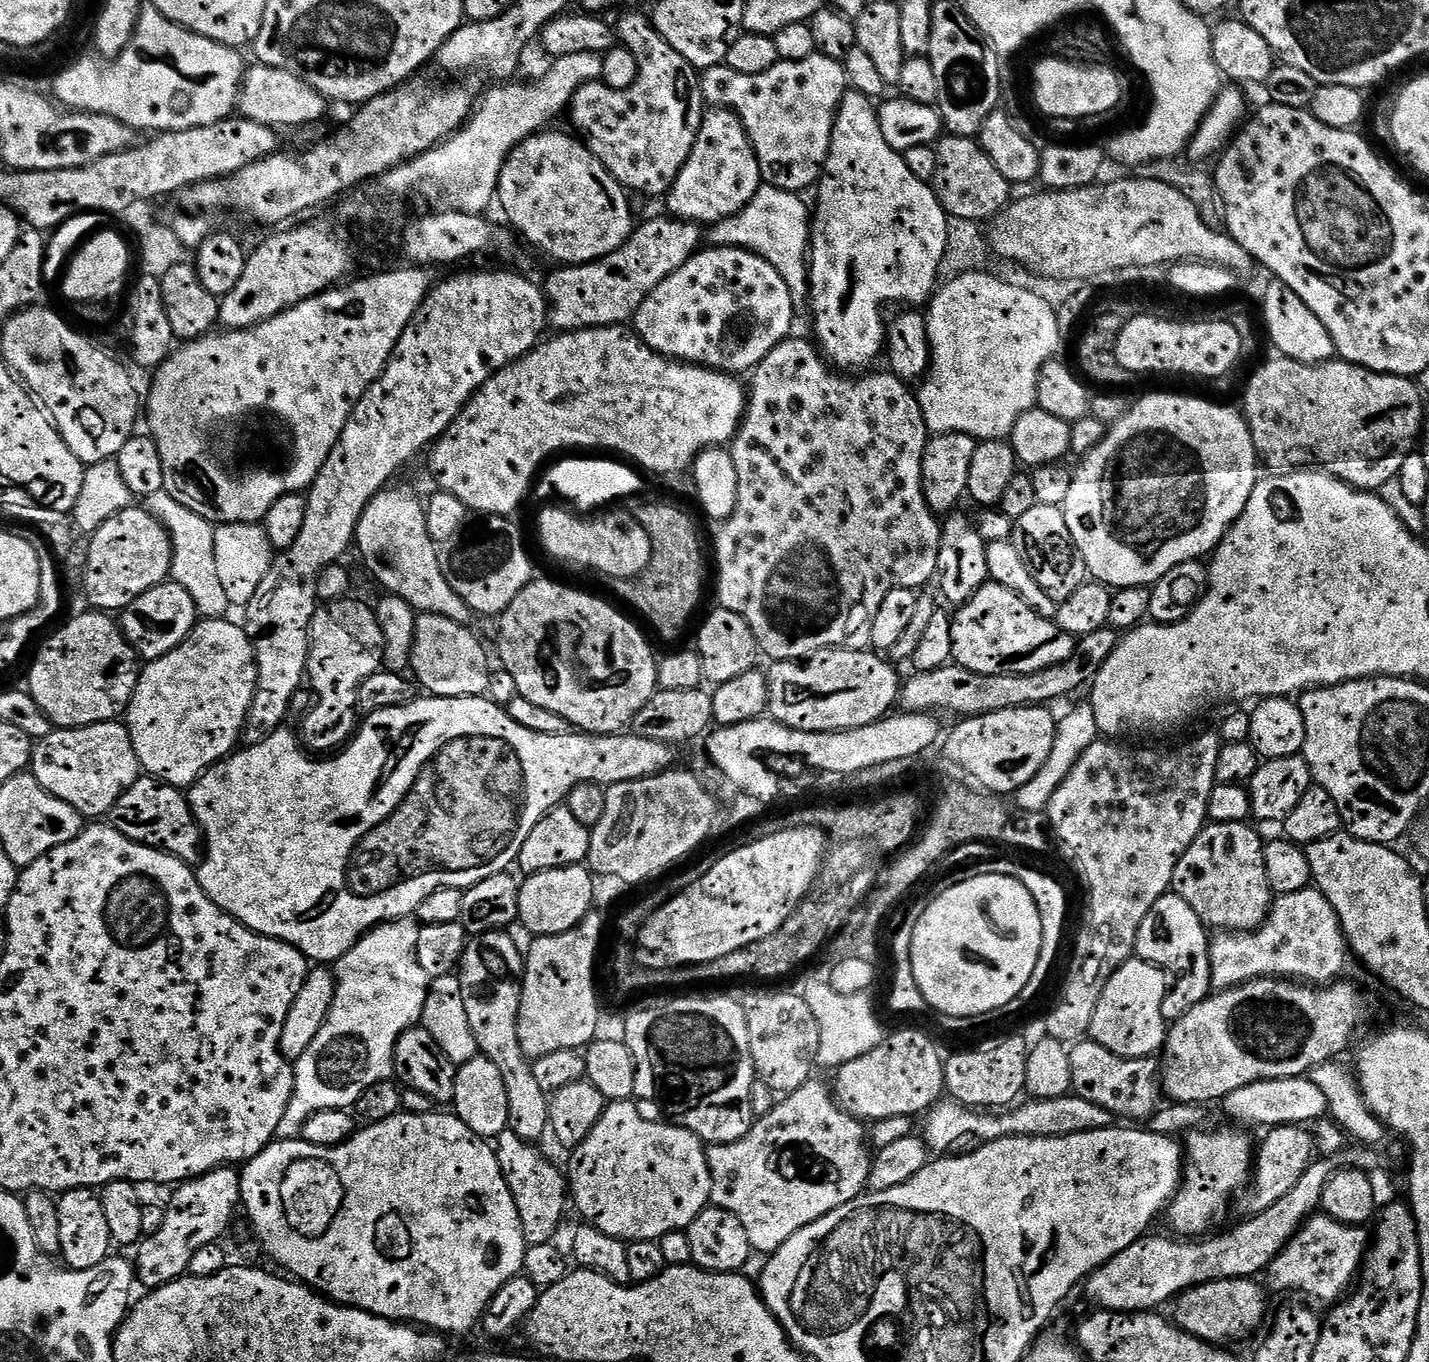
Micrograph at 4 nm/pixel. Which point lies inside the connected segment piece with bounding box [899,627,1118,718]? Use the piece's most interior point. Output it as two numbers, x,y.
951,688

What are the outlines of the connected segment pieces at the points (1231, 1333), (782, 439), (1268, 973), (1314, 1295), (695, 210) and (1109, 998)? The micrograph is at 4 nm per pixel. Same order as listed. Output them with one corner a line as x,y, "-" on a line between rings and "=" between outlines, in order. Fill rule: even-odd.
1240,1277
1197,1285
1179,1297
1175,1321
1192,1336
1212,1344
1242,1336
1256,1329
1266,1314
1266,1296
1256,1283
1253,1279
=
789,338
787,340
783,340
781,344
778,346
774,346
774,350
770,350
770,354
766,354
766,358
762,358
762,362
756,365
754,371
751,373
750,379
752,379
752,388
750,384
750,391
746,396
746,415
742,421
741,428
739,433
731,445
730,455
732,457
732,461
734,462
734,470
738,470
738,502
734,506
734,514
730,516
728,520
723,521
720,533
716,536
716,596
720,601
718,601
719,607
725,608
726,610
730,610
734,614
738,614
742,618
746,618
746,622
750,626
750,630
757,634
763,634
763,632
769,632
768,636
768,645
763,645
762,652
766,655
771,656
770,660
774,662
779,662
781,660
795,660
797,662
801,660
808,659
809,656
814,655
816,652
820,652
823,648
850,648
850,642
848,641
848,636
832,636
832,624
834,624
834,612
836,612
836,626
838,624
842,624
842,620
844,618
848,618
846,616
846,612
850,612
850,620
848,620
848,626
856,626
856,618
852,618
852,614
856,612
856,610
860,610
860,606
864,606
866,608
866,616
869,616
872,620
874,618
874,614
878,614
878,606
882,606
882,602
886,602
886,594
890,594
894,590
902,590
903,588
911,588
913,590
923,589
924,583
927,582
928,579
935,577
937,575
937,564
939,562
939,542
941,536
941,527
936,525
932,527
929,532
924,532
924,520
928,520
930,518
933,519
934,513
931,508
928,507
928,503
924,500
924,489
921,483
915,482
916,484
912,484
908,488
909,494
915,499
912,506
908,507
906,510
900,510
896,507
900,499
903,498
903,492
898,489
898,483
900,483
901,475
896,473
896,456
911,456
911,458
915,459
919,454
923,454
926,450
926,446
928,445
928,441
930,439
930,433
928,427
926,426
926,422
924,421
924,415
922,414
922,410
920,409
920,402
915,391
912,392
907,383
905,381
899,380
897,376
893,376
891,371
883,370
884,372
872,372
869,371
867,374
860,374
860,376
855,380
855,375
845,374
843,371
837,370
825,357
822,355
821,349
817,347
815,343
811,339
808,340
795,340
795,338
=
1309,886
1289,896
1281,896
1272,905
1261,928
1251,934
1220,932
1210,940
1212,987
1235,988
1248,980
1287,978
1312,986
1327,986
1344,968
1346,941
1336,911
1319,888
=
1327,1214
1313,1215
1282,1253
1285,1282
1305,1292
1309,1301
1321,1300
1327,1306
1332,1306
1345,1299
1357,1279
1370,1243
1369,1233
1364,1231
1360,1226
1339,1225
=
712,106
704,113
694,150
686,166
682,166
676,187
668,193
666,203
675,219
711,226
741,212
760,187
760,163
740,117
730,108
=
1129,958
1109,978
1098,998
1090,1029
1091,1039
1125,1060
1152,1058
1164,1047
1166,1021
1162,1002
1166,991
1165,973
1139,958

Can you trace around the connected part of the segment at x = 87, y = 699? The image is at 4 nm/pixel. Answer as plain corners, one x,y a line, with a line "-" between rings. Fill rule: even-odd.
103,610
87,611
66,621
41,646
40,653
33,658
32,669
28,672
27,693
56,728
83,728
123,717
140,680
141,665
138,663
136,651
128,645
124,629

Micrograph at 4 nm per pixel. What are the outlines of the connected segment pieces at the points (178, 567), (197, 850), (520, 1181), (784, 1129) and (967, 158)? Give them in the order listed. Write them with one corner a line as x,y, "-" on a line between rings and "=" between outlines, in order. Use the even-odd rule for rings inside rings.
172,510
176,512
159,511
157,516
164,524
172,540
172,566
170,570
171,579
176,584
182,585
187,593
194,598
197,615
203,619
223,619
227,614
227,610
231,609
231,604
226,597
226,590
222,587
222,582
219,581
217,560
214,558
213,542
216,540
215,525
198,514
186,512
183,510
=
147,774
141,775
134,782
134,786
130,786
130,790
126,790
122,798
118,798
110,813
110,823
135,844
158,848
161,852
168,852
185,862
201,859
202,833
200,825
192,815
187,795
181,789
=
513,1132
502,1133
495,1141
494,1147
500,1169
506,1178
506,1186
510,1186
514,1206
518,1206
518,1218
522,1218
525,1245
549,1243
561,1224
565,1223
564,1207
569,1207
570,1204
570,1189
566,1183
565,1173
561,1169
559,1172
536,1149
539,1147
518,1138
=
813,1078
806,1081
798,1090
787,1093
781,1102
773,1103
770,1114
759,1117
753,1123
752,1129
745,1134
738,1142
733,1144
713,1144
707,1149
708,1153
708,1169
710,1170
710,1178
712,1179
712,1199
711,1203
722,1210
730,1210
730,1214
734,1214
734,1218
738,1218
738,1222
742,1222
742,1226
746,1229
746,1234
750,1238
750,1246
753,1253
771,1254
777,1252
790,1237
798,1234
798,1230
802,1230
806,1226
813,1224
818,1218
822,1218
826,1214
830,1214
834,1210
838,1210
842,1206
859,1201
862,1193
868,1188
868,1179
870,1178
870,1170
872,1169
873,1153
870,1151
869,1141
866,1139
866,1128
861,1121
850,1113
844,1111
834,1099
834,1092
831,1087
828,1088
819,1078
=
948,134
935,145
935,149
938,166
930,184
936,187
935,199
948,216
988,222
1008,207
1012,185
1002,177
998,166
990,162
986,150
975,139

